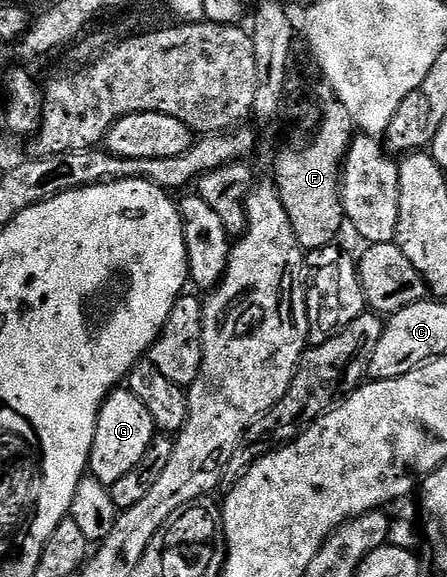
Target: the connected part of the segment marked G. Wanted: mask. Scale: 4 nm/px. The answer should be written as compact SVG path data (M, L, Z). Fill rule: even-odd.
M119 387L107 394L99 408L99 418L95 428L95 438L89 462L90 476L96 477L101 484L111 486L129 475L143 461L148 460L151 440L157 437L153 415L145 408L145 403L131 393L130 388Z

